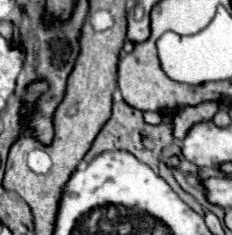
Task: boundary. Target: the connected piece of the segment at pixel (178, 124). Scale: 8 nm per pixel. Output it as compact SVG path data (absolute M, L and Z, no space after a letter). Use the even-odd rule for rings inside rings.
M196 105L196 107L184 107L174 115L174 137L184 139L188 131L200 123L200 121L210 121L216 113L216 105ZM212 107L212 111L208 109Z

